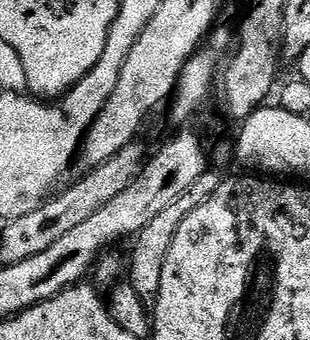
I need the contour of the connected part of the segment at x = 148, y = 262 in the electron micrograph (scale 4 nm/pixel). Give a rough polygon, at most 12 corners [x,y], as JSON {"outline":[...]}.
{"outline":[[204,172],[131,241],[126,280],[155,305],[170,242],[190,210],[218,190]]}

